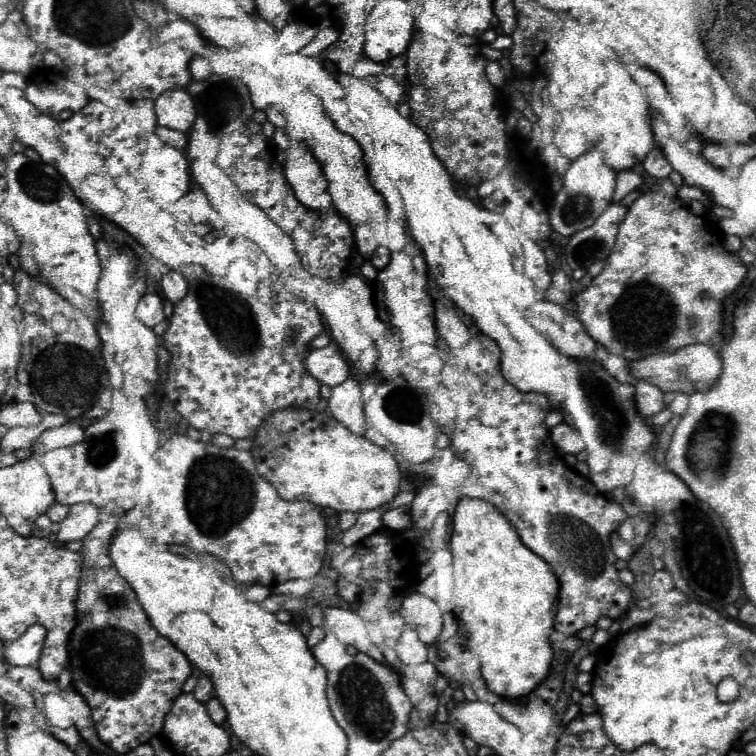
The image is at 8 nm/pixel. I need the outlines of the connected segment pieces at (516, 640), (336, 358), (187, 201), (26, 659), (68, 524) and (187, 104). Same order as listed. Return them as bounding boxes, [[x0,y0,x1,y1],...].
[[448,498,558,698],[304,344,348,386],[168,190,224,228],[4,624,46,666],[56,504,98,542],[154,90,196,132]]

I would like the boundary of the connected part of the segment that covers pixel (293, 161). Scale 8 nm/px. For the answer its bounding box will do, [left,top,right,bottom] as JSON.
[284,144,332,214]

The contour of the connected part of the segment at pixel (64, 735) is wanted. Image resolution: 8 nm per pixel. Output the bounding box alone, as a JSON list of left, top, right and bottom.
[50,728,84,746]

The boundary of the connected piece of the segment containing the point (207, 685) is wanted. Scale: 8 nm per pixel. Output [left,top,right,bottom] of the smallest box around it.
[194,676,212,704]

